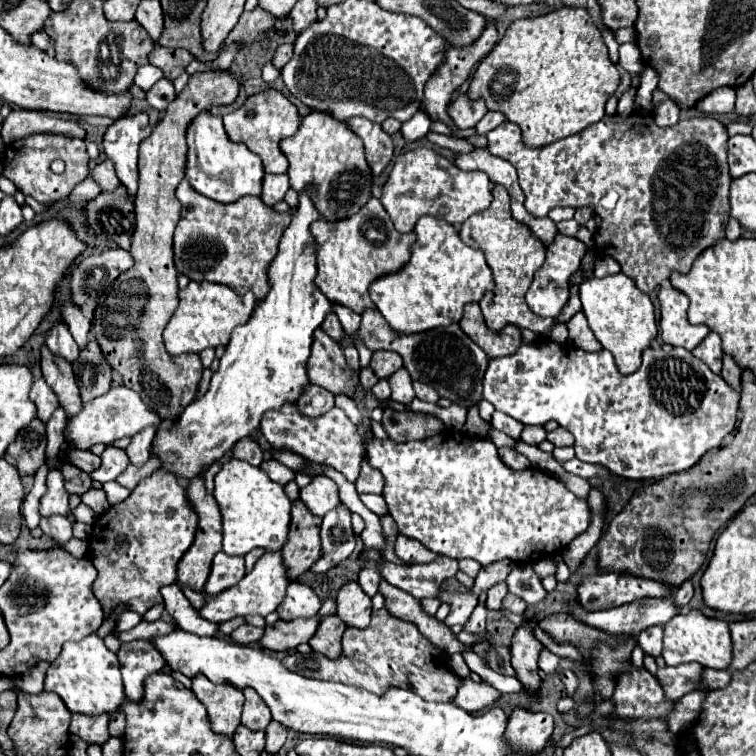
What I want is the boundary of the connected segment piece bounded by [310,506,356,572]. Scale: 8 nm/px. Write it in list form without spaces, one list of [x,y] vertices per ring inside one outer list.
[[[338,506],[336,510],[328,512],[322,518],[320,538],[322,538],[322,556],[310,568],[312,572],[328,572],[354,552],[356,538],[350,524],[350,510],[346,506]]]

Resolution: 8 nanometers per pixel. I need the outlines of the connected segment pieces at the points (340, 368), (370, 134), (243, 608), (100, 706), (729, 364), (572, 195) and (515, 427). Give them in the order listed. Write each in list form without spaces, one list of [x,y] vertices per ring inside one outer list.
[[[322,328],[314,330],[312,354],[306,366],[312,384],[322,386],[332,394],[352,396],[352,386],[358,382],[358,374],[348,368],[342,346],[332,340]]]
[[[350,118],[348,126],[362,138],[366,148],[366,162],[370,164],[372,176],[378,178],[394,158],[392,136],[386,134],[380,124],[372,124],[366,118]]]
[[[266,552],[254,566],[250,574],[246,574],[240,582],[240,592],[222,592],[218,596],[206,596],[206,606],[200,610],[200,614],[210,622],[224,622],[234,616],[248,616],[248,614],[260,614],[268,616],[278,608],[278,604],[286,596],[286,588],[290,584],[290,578],[286,576],[286,566],[282,564],[282,552]]]
[[[96,632],[80,642],[66,642],[60,656],[50,664],[46,672],[44,690],[56,692],[70,712],[88,716],[116,712],[118,704],[124,700],[118,656],[106,648],[104,640]]]
[[[724,354],[724,366],[722,366],[720,376],[722,376],[732,388],[740,390],[740,374],[742,374],[742,370],[738,368],[736,360],[732,360],[730,354]]]
[[[634,110],[628,116],[606,114],[602,120],[590,124],[590,128],[542,148],[528,148],[522,144],[522,130],[506,120],[490,130],[486,138],[490,152],[506,158],[518,170],[520,188],[526,196],[524,208],[530,214],[544,218],[556,206],[588,206],[602,216],[598,234],[594,234],[598,254],[618,260],[622,272],[634,278],[636,286],[646,294],[668,280],[672,270],[688,272],[698,252],[724,238],[724,228],[730,218],[728,188],[732,182],[726,162],[728,130],[722,122],[710,116],[688,118],[662,128],[656,124],[652,112]]]
[[[494,412],[490,422],[496,430],[500,430],[500,432],[504,432],[504,434],[516,438],[516,440],[520,438],[520,432],[524,430],[524,424],[518,424],[518,420],[514,420],[512,416],[506,416],[504,412]]]

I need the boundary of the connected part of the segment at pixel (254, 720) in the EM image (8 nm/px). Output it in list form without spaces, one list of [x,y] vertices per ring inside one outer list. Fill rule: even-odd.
[[[246,688],[244,696],[246,696],[246,702],[242,712],[242,724],[248,726],[250,730],[264,730],[272,720],[270,708],[262,704],[262,698],[258,696],[258,692],[254,692],[254,688]]]

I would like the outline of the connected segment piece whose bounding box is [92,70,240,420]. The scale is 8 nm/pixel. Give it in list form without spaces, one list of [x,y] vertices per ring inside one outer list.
[[[214,70],[190,76],[188,86],[174,98],[174,102],[164,110],[164,116],[154,126],[152,134],[140,144],[140,158],[138,158],[138,192],[134,196],[134,212],[136,212],[136,230],[132,234],[132,248],[130,254],[134,256],[134,266],[126,270],[122,276],[114,280],[114,284],[98,298],[98,306],[94,310],[92,322],[92,336],[98,340],[106,362],[116,370],[122,378],[122,384],[130,390],[138,392],[142,400],[150,408],[154,408],[164,420],[176,418],[186,404],[194,400],[198,380],[202,376],[202,360],[200,356],[170,356],[162,342],[162,330],[166,328],[170,316],[178,306],[178,282],[176,282],[176,266],[174,266],[174,252],[172,252],[172,236],[178,224],[178,216],[182,204],[174,196],[174,188],[184,178],[184,162],[186,162],[186,126],[202,112],[210,110],[212,104],[230,104],[238,96],[238,80],[228,70]]]

